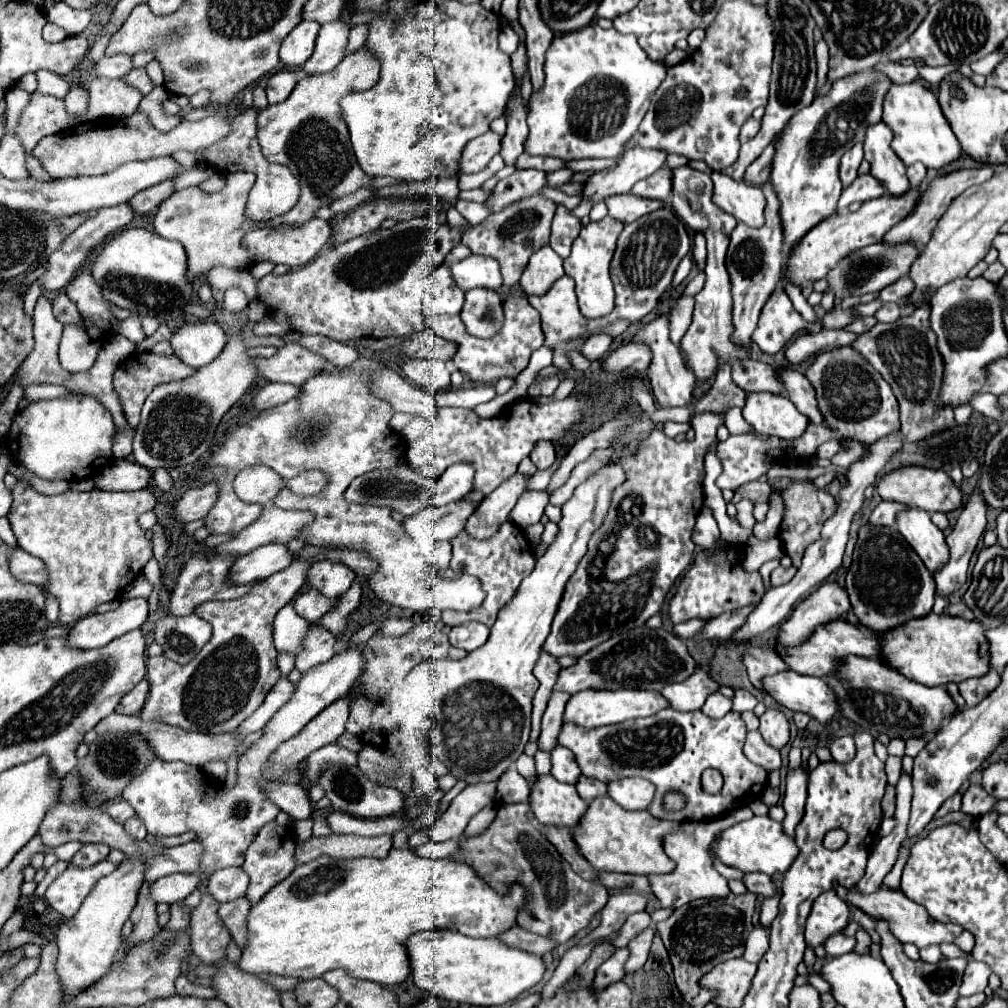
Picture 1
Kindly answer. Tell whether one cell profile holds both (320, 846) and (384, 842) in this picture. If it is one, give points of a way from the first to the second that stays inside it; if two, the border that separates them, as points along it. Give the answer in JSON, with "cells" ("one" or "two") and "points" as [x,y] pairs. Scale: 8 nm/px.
{"cells":"one","points":[[352,847]]}

